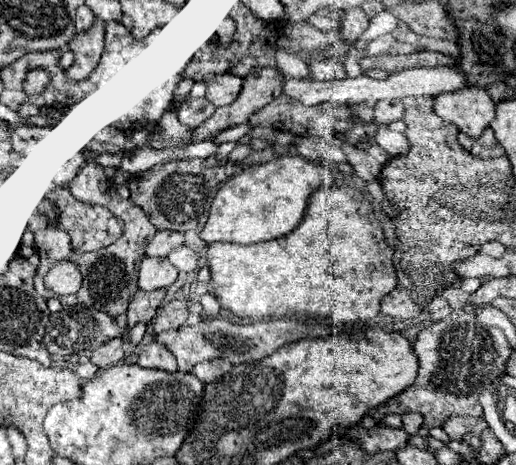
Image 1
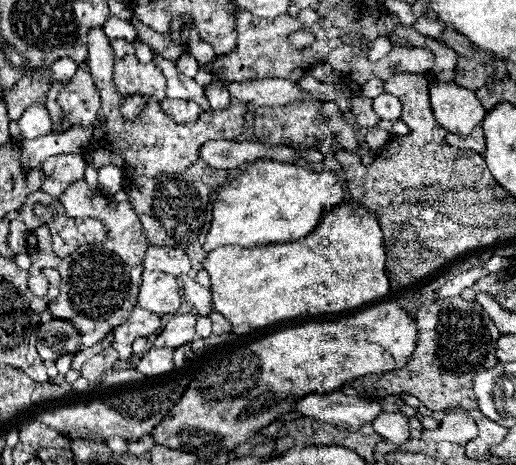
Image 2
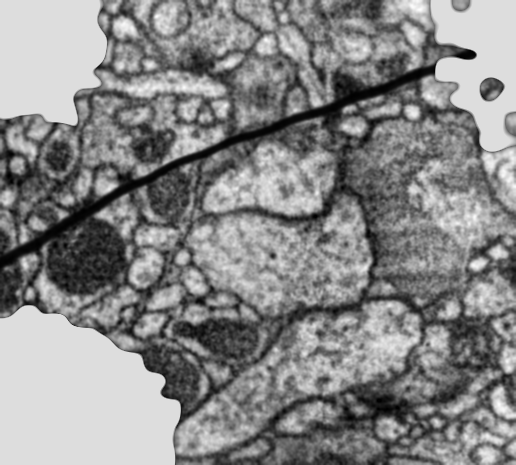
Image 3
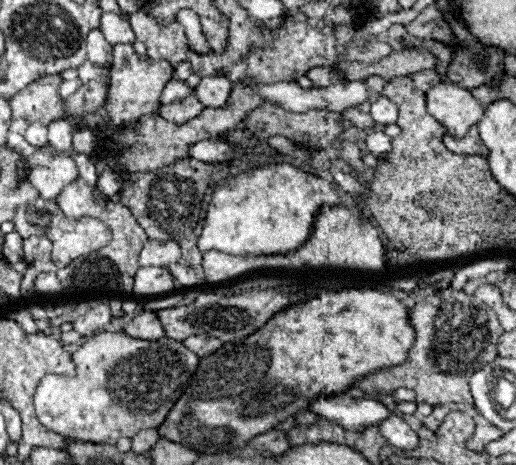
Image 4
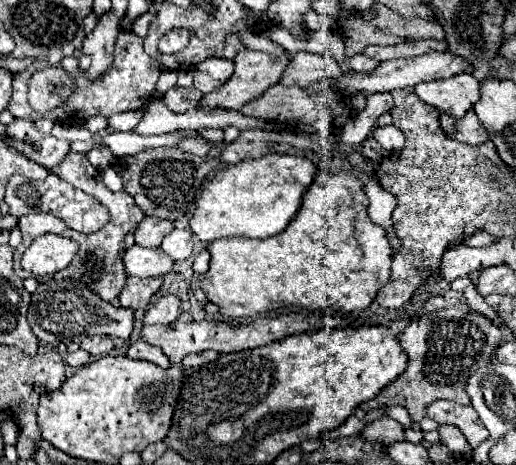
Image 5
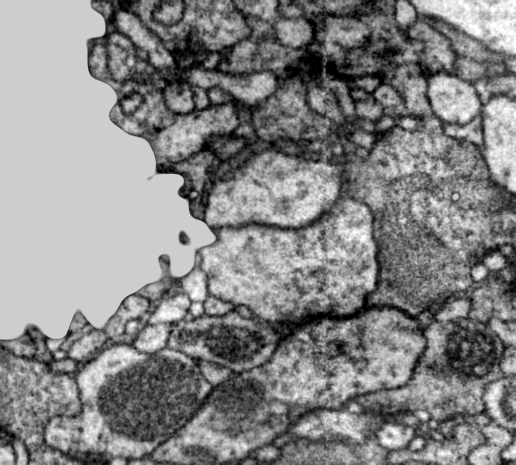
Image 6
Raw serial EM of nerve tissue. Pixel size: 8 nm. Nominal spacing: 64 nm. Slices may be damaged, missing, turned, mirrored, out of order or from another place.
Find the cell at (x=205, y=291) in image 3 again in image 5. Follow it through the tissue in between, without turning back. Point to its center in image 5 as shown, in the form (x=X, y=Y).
(x=178, y=244)

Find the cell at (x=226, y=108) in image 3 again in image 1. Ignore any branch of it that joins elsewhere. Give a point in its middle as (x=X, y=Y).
(x=224, y=90)

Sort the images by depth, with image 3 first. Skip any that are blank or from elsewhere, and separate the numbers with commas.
3, 6, 2, 4, 1, 5

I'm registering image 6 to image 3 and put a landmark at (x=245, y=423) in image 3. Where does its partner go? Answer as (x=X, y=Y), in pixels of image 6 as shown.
(x=248, y=430)

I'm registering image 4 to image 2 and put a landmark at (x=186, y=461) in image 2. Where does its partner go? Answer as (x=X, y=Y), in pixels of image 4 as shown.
(x=189, y=458)

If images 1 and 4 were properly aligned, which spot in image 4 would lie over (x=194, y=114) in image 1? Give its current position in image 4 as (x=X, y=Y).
(x=182, y=110)

